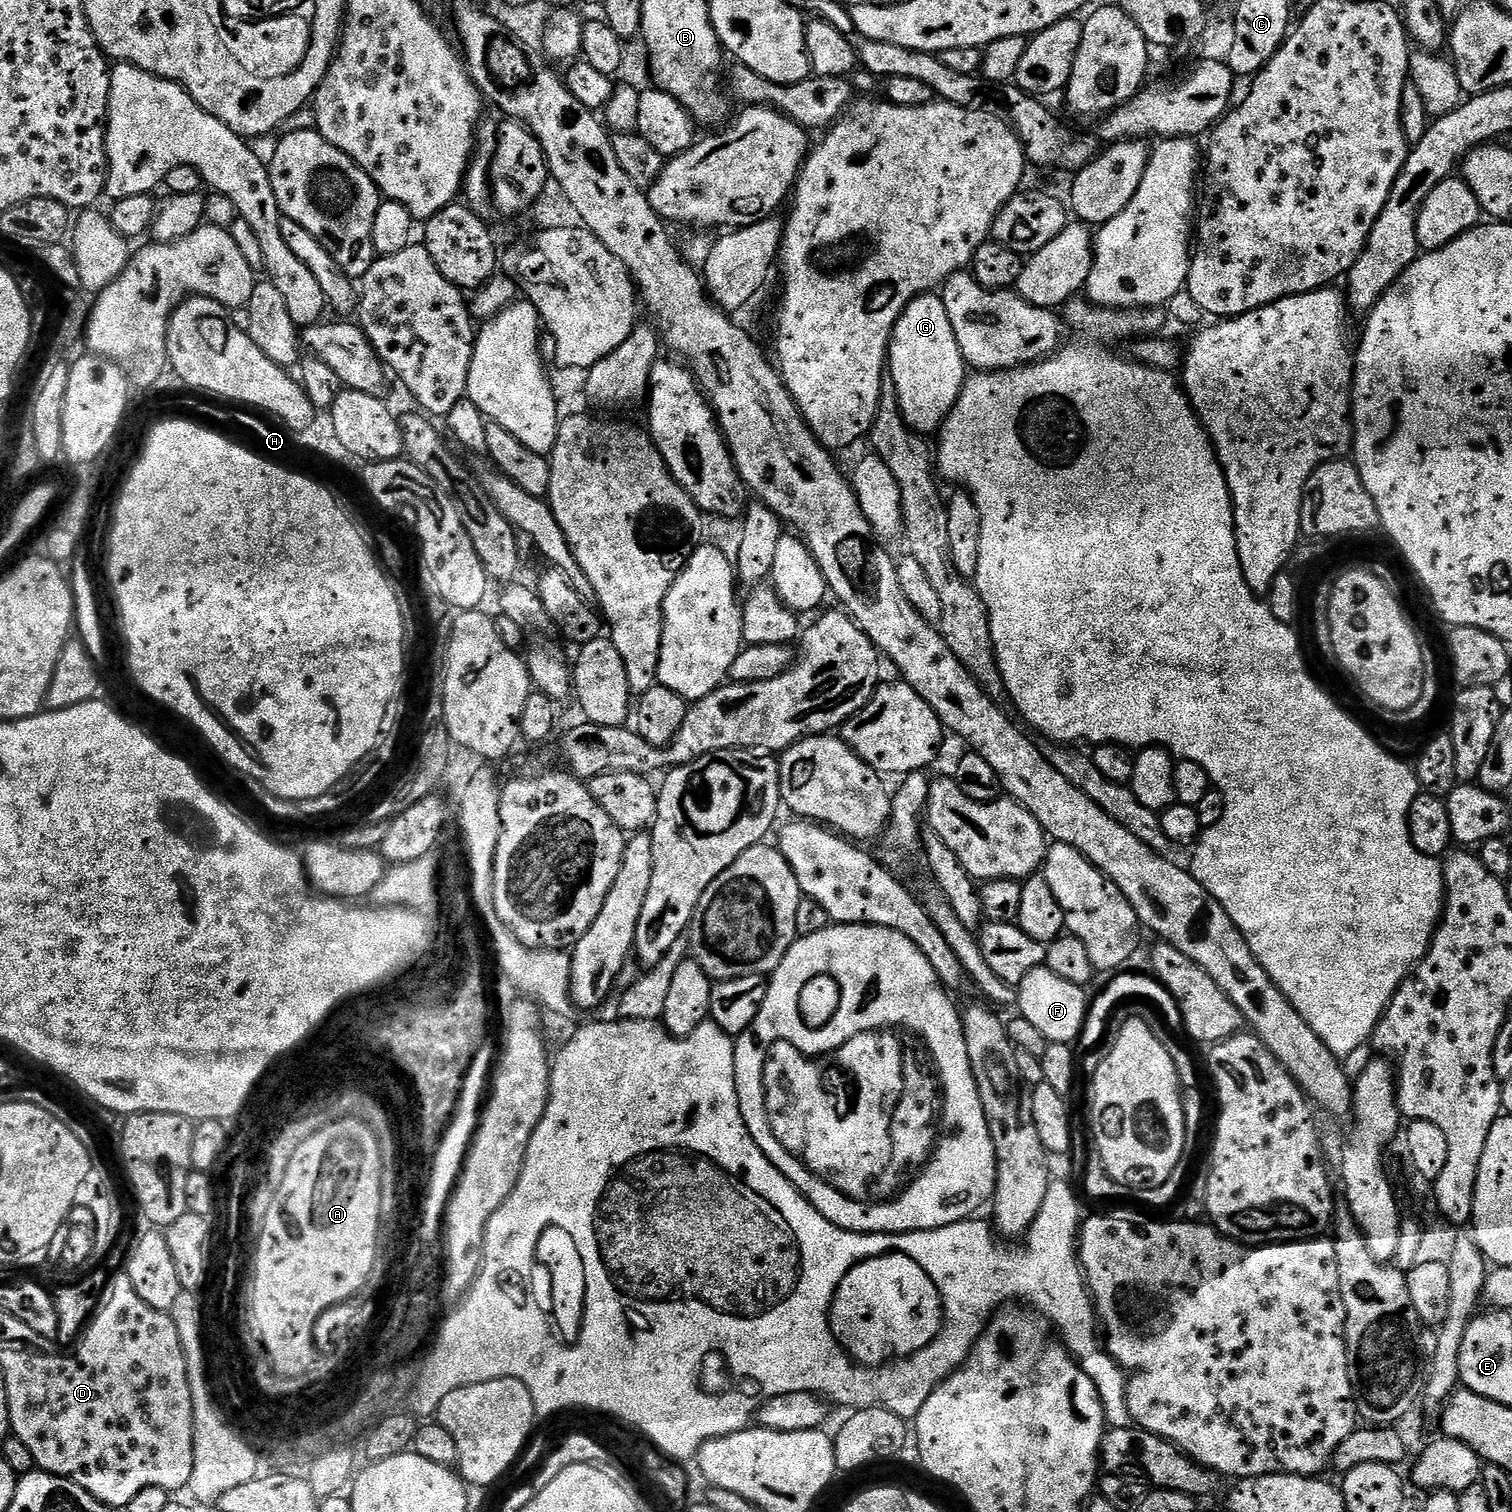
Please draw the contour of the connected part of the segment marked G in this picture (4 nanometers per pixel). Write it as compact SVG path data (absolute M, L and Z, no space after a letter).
M943 295L919 296L902 310L892 331L886 368L907 424L921 434L935 433L958 402L966 379L964 355L954 338Z

